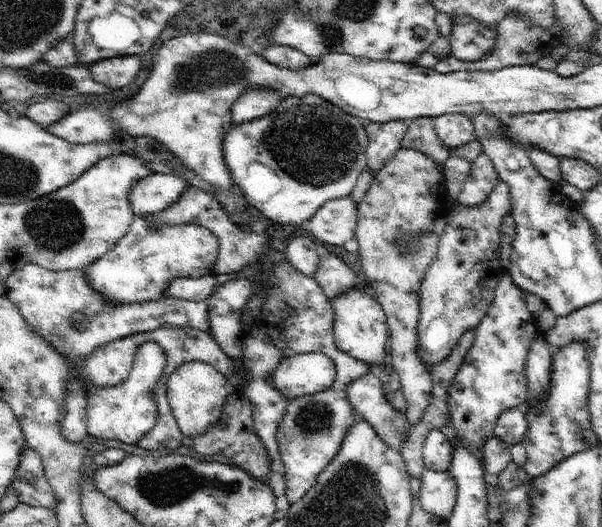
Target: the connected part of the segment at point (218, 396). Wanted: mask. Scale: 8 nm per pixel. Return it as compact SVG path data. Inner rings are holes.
M192 361L178 367L168 379L167 397L179 429L187 437L203 435L219 417L235 385L209 363Z

